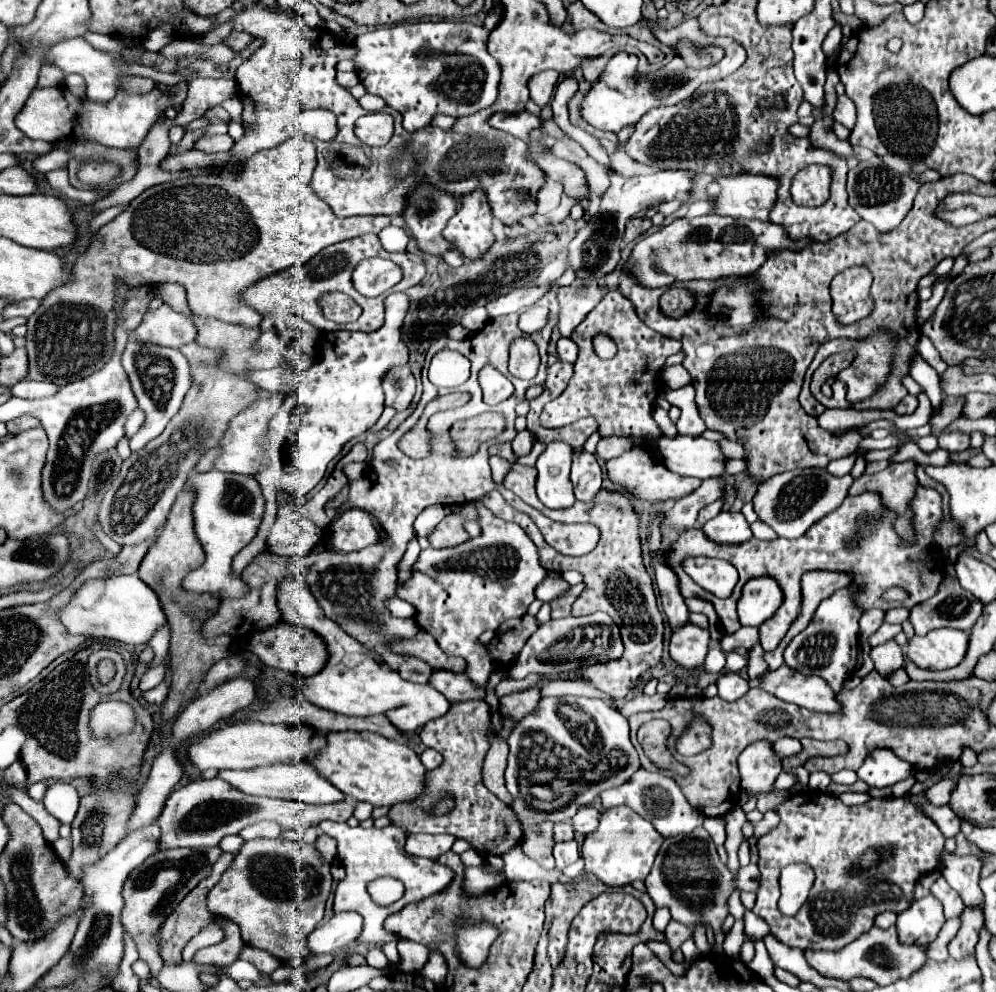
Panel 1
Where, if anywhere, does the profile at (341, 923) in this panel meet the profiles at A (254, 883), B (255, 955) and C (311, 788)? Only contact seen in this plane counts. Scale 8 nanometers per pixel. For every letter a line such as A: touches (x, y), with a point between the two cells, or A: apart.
A: touches (307, 939)
B: apart
C: apart

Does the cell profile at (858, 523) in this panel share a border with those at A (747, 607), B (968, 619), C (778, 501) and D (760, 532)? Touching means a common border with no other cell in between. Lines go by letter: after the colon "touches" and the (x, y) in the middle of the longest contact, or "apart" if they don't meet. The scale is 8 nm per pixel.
A: touches (741, 593)
B: touches (928, 598)
C: touches (814, 523)
D: touches (764, 539)

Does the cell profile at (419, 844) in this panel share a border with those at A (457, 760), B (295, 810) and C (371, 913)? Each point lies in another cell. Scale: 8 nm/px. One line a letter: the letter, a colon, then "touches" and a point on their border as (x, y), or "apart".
A: touches (434, 833)
B: apart
C: touches (415, 855)

